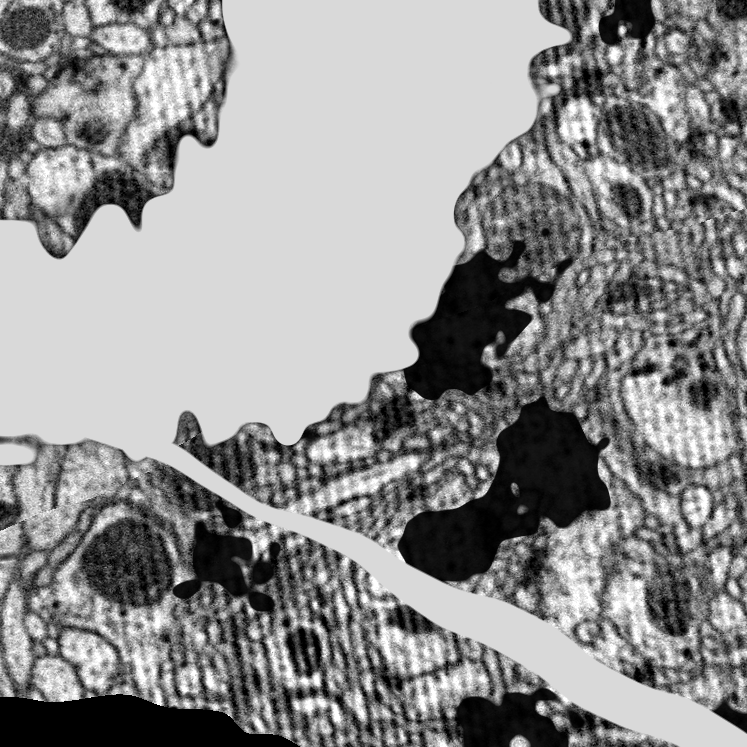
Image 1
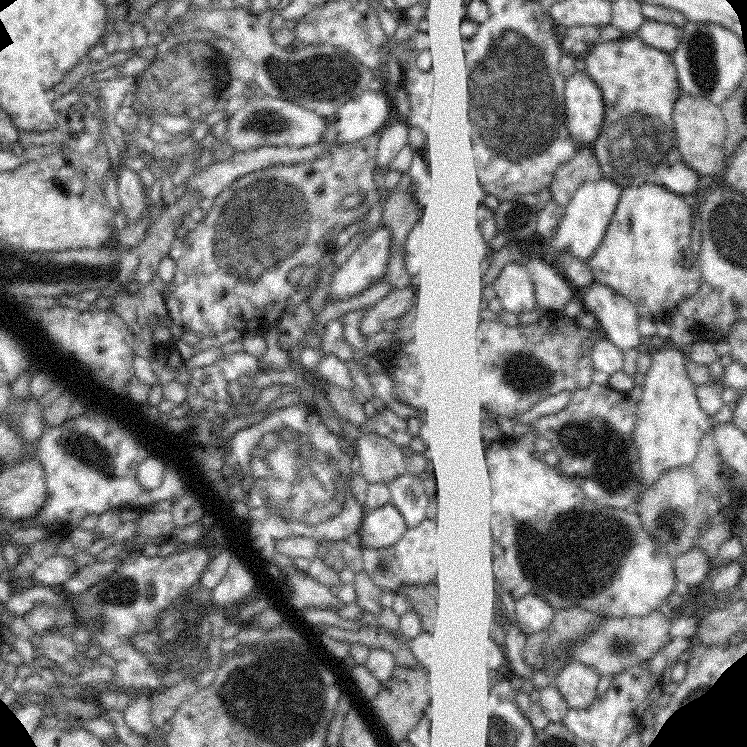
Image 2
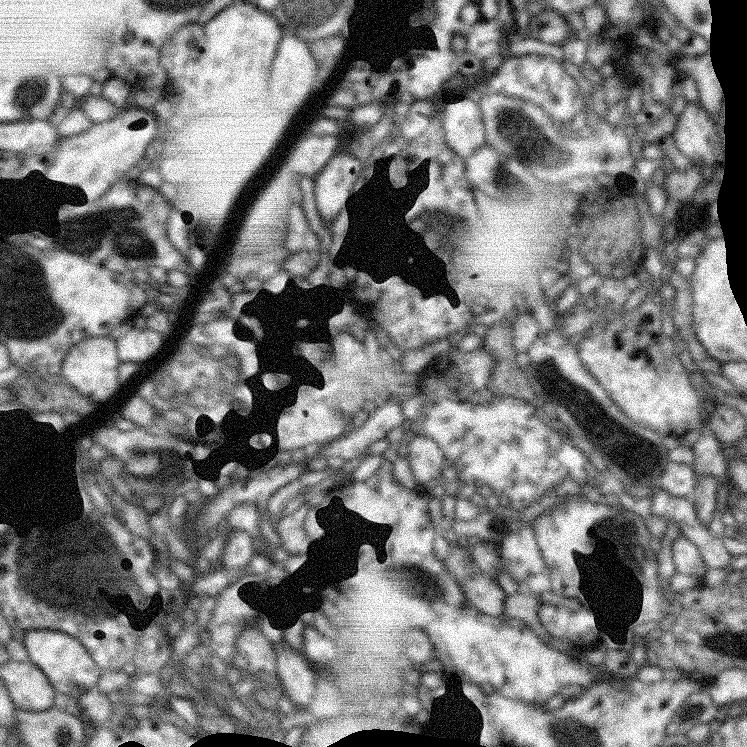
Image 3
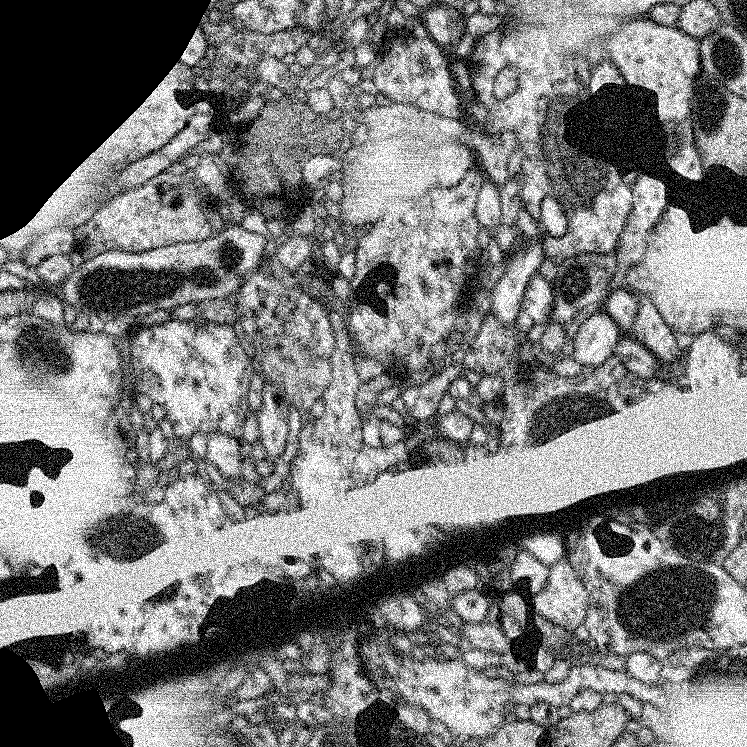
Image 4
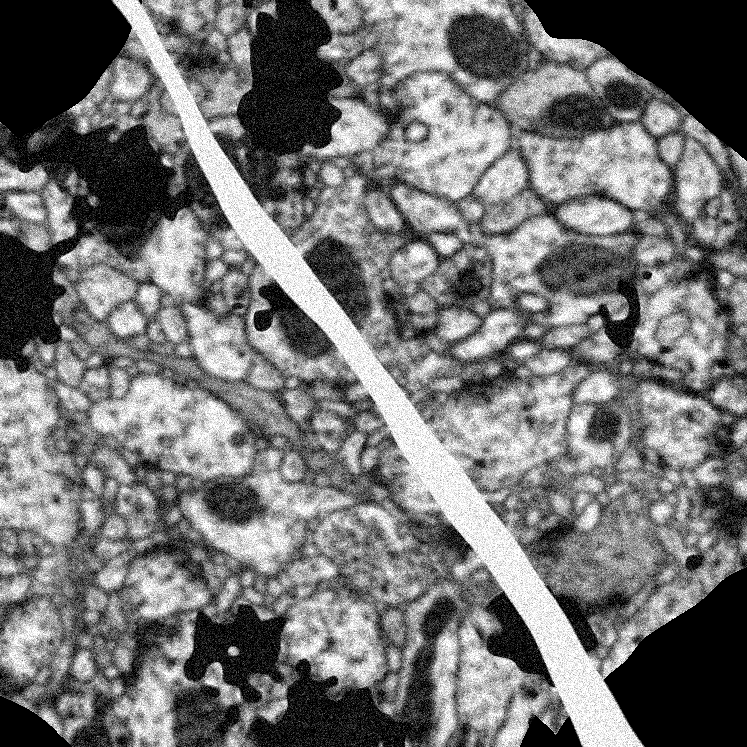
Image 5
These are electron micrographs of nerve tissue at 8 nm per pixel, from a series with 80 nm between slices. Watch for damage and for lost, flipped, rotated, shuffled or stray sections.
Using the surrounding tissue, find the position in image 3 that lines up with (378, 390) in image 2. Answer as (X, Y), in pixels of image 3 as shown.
(231, 273)

